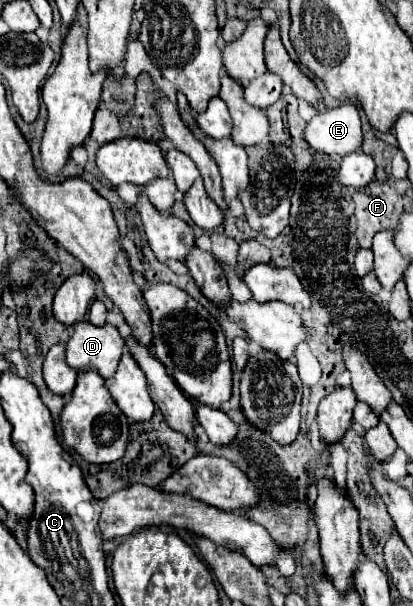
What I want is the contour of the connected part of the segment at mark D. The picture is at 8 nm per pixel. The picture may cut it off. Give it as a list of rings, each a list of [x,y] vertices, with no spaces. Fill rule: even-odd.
[[[78,322],[66,346],[66,360],[74,370],[98,368],[102,378],[110,378],[116,372],[124,346],[126,342],[118,328],[110,324],[92,326],[90,322]]]

